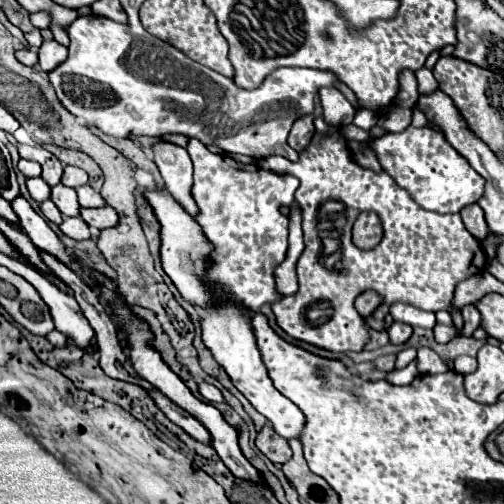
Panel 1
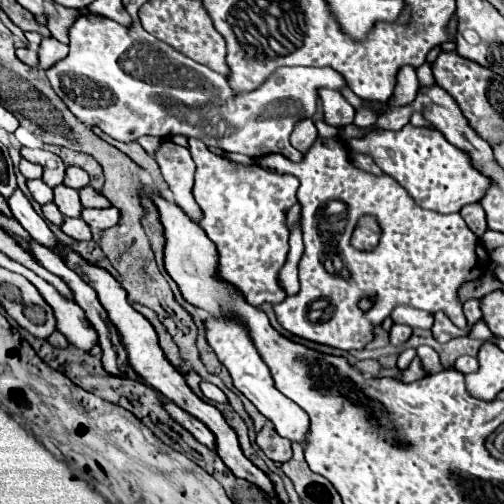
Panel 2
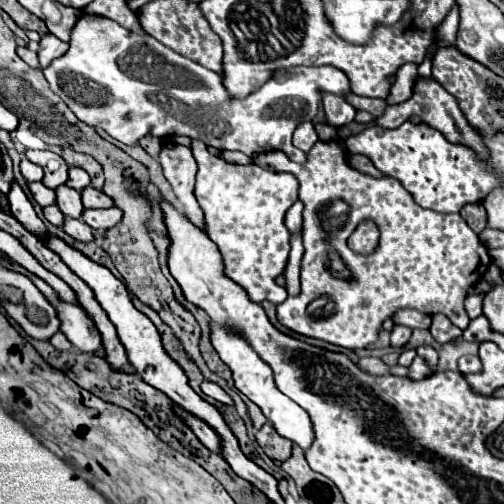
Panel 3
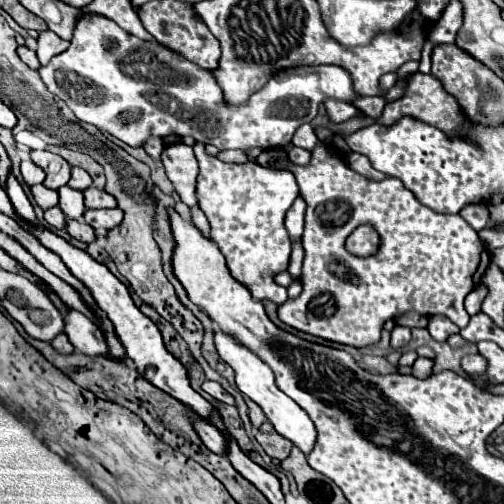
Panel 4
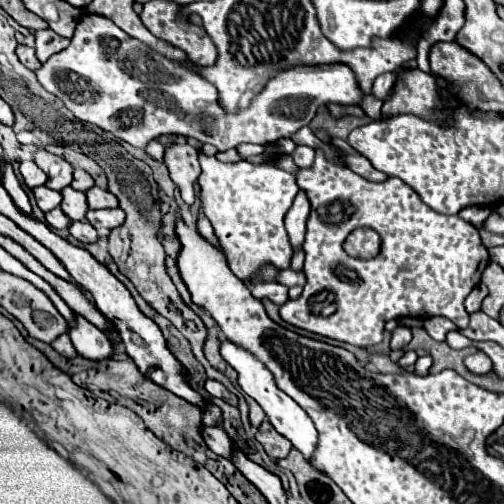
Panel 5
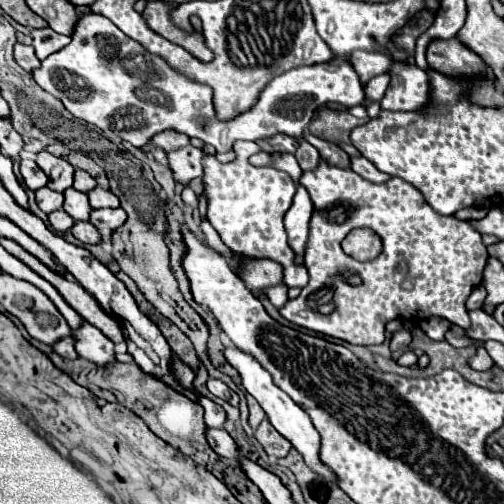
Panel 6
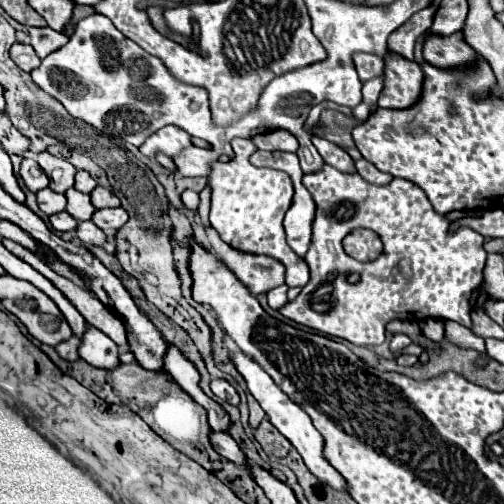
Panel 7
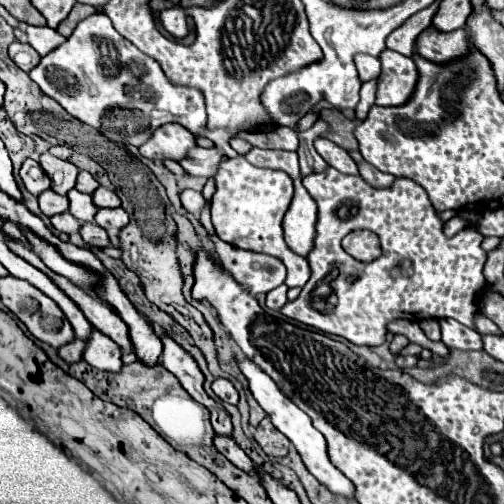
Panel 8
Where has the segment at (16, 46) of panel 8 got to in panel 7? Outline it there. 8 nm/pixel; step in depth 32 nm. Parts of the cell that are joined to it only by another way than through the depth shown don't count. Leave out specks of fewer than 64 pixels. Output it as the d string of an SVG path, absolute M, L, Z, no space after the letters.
M16 42L16 44L12 46L10 54L12 54L12 60L14 60L24 72L32 72L34 68L38 68L41 64L41 59L38 58L36 52L34 52L34 48L28 44Z

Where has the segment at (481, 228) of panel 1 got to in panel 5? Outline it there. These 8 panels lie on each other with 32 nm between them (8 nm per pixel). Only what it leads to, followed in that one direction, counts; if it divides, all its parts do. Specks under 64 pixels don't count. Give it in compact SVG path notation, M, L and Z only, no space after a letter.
M468 206L468 208L460 210L460 212L458 212L458 216L460 216L460 218L464 218L466 222L470 222L474 228L480 228L480 226L486 222L486 218L490 216L490 208Z

